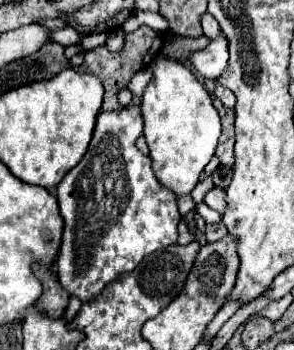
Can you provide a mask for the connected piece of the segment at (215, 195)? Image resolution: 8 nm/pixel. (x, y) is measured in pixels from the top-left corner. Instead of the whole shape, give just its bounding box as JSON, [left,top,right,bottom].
[204,189,226,215]

